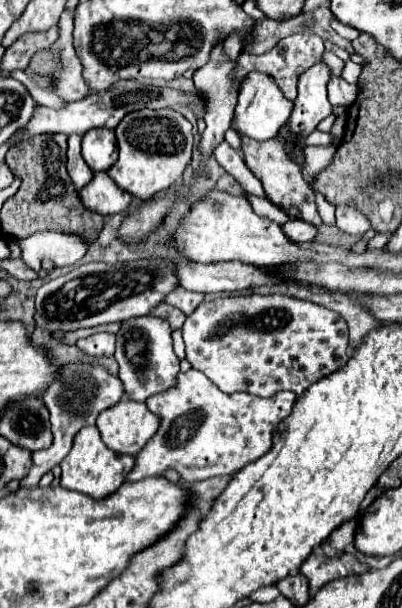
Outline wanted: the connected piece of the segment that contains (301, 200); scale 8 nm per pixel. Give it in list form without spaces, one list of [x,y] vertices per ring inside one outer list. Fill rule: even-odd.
[[[242,138],[242,152],[244,152],[246,166],[262,182],[264,192],[272,204],[282,206],[290,216],[298,216],[314,226],[320,226],[322,220],[320,220],[316,204],[314,204],[314,190],[304,182],[300,166],[286,156],[284,146],[278,138],[266,140],[266,142],[254,142],[250,138]]]

